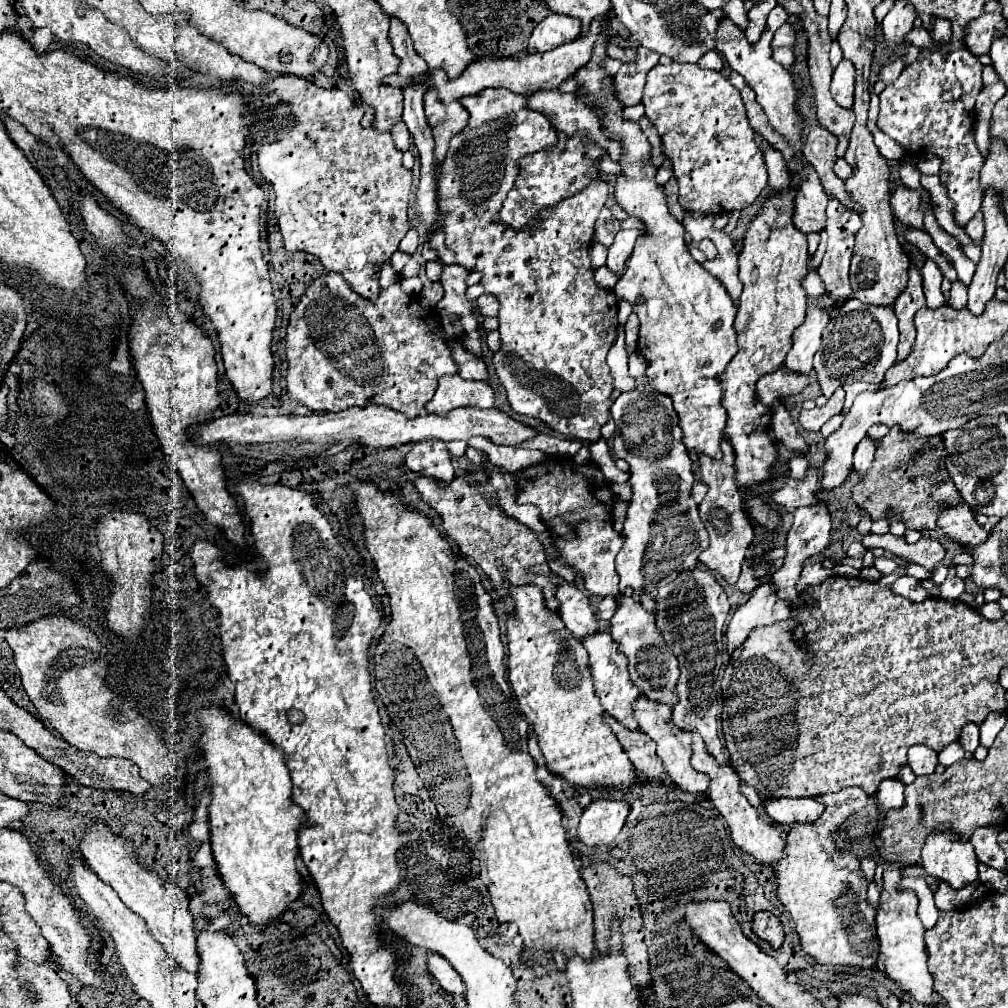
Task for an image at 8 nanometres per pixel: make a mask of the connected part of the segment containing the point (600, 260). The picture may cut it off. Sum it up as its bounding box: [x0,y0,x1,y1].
[589,244,608,268]

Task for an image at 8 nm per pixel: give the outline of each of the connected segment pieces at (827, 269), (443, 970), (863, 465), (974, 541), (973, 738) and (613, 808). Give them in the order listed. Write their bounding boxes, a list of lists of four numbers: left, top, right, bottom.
[[818,199,862,299],[428,953,466,997],[854,437,876,479],[938,503,988,549],[960,723,978,751],[578,799,628,847]]

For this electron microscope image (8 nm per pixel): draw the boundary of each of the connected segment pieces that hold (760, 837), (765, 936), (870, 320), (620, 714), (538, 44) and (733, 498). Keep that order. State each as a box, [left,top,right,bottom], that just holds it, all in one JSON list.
[[692,731,784,869],[752,911,784,949],[814,307,898,399],[582,633,642,731],[528,15,580,53],[698,439,754,585]]

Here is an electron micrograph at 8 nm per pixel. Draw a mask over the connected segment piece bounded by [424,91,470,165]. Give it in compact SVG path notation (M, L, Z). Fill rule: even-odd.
M426 91L424 111L426 111L426 121L432 129L434 141L436 141L436 147L434 147L436 165L440 165L450 147L450 139L456 137L466 127L470 113L466 111L466 107L462 103L442 105L438 101L438 97L434 95L434 91Z

